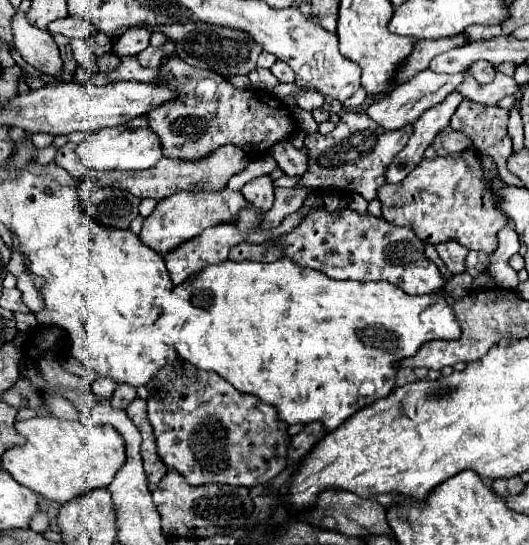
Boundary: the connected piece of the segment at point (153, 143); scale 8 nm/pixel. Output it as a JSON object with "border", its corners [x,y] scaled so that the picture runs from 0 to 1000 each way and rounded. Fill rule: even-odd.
{"border":[[[236,231],[198,235],[176,246],[164,246],[164,257],[146,268],[146,279],[157,301],[176,312],[278,312],[278,308],[289,308],[308,286],[301,250],[289,239],[282,235],[244,239]]]}

